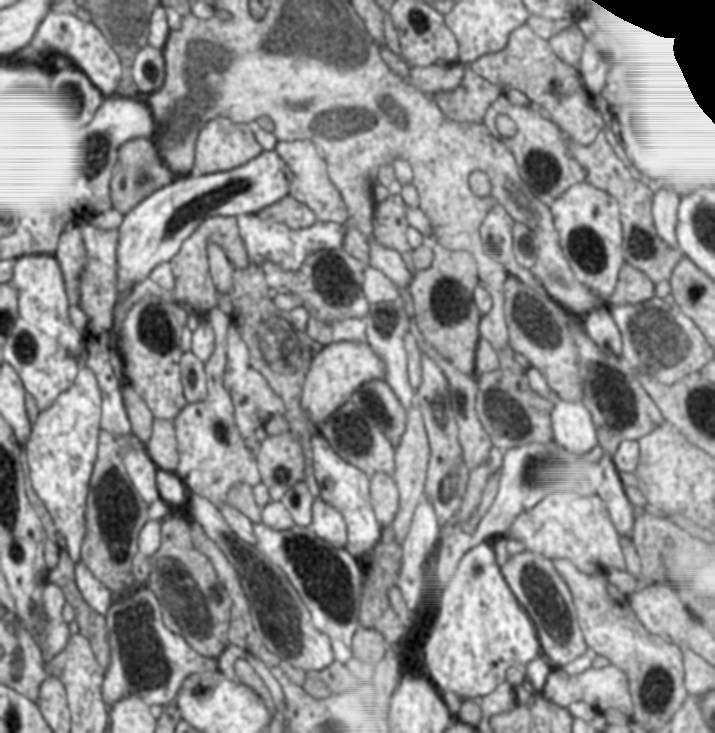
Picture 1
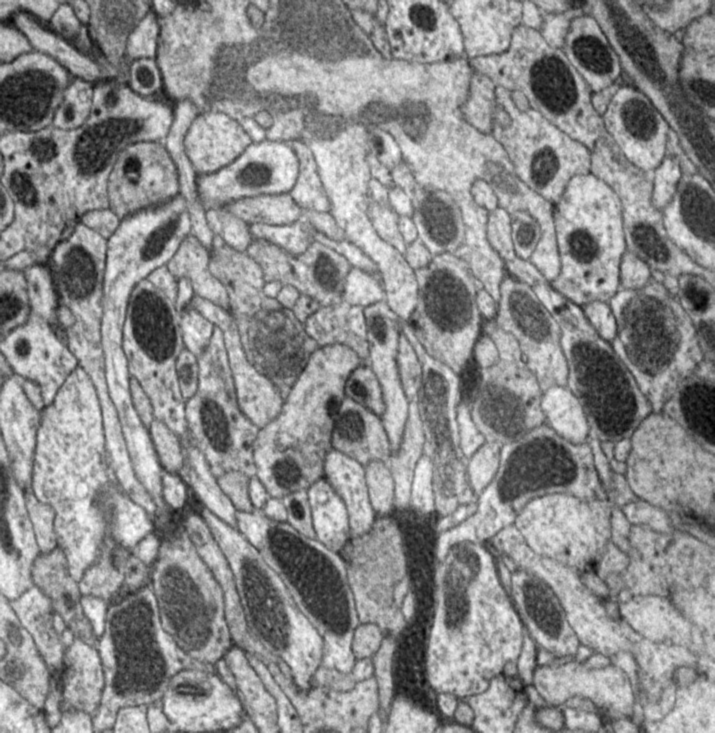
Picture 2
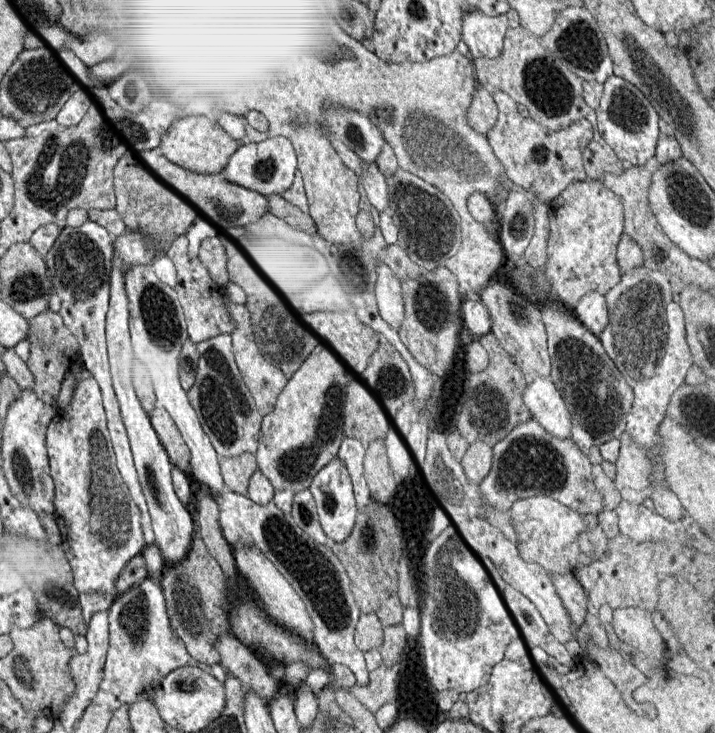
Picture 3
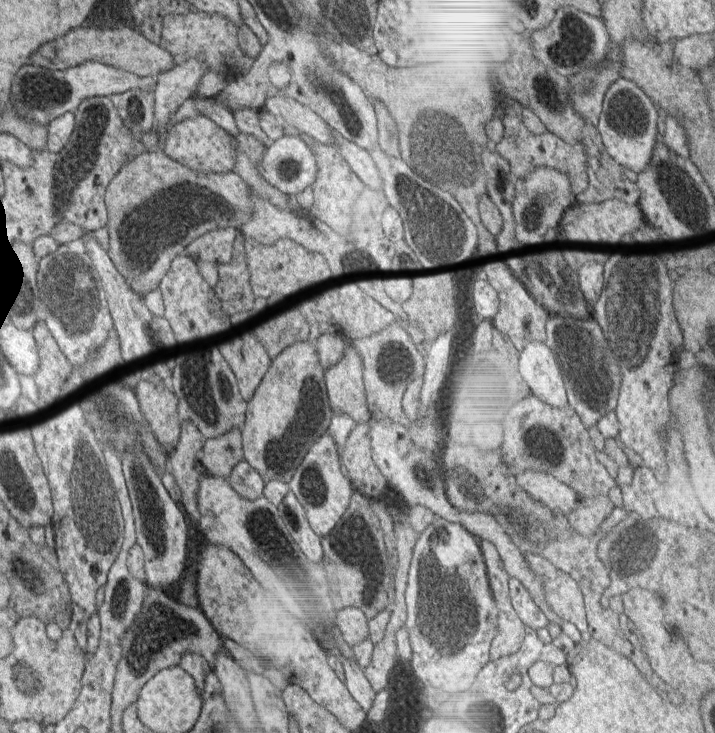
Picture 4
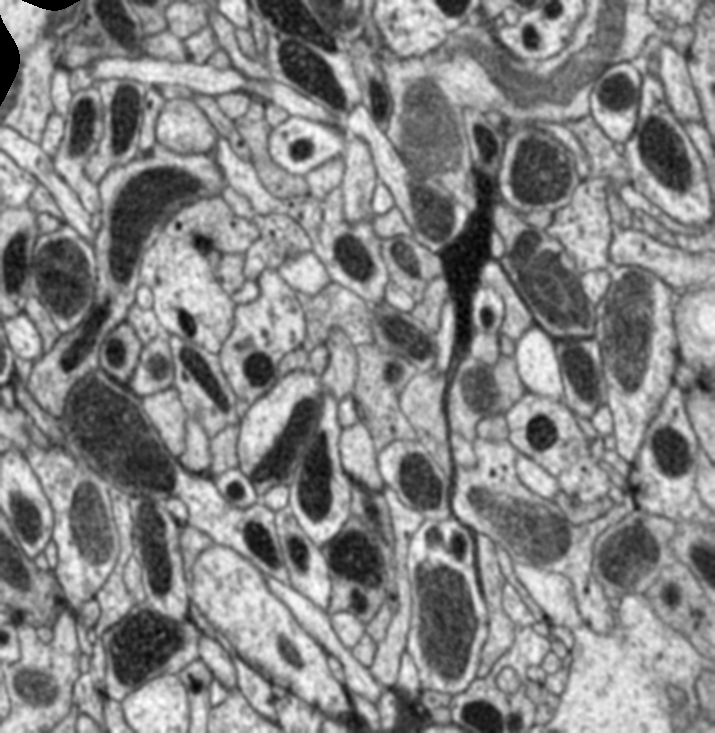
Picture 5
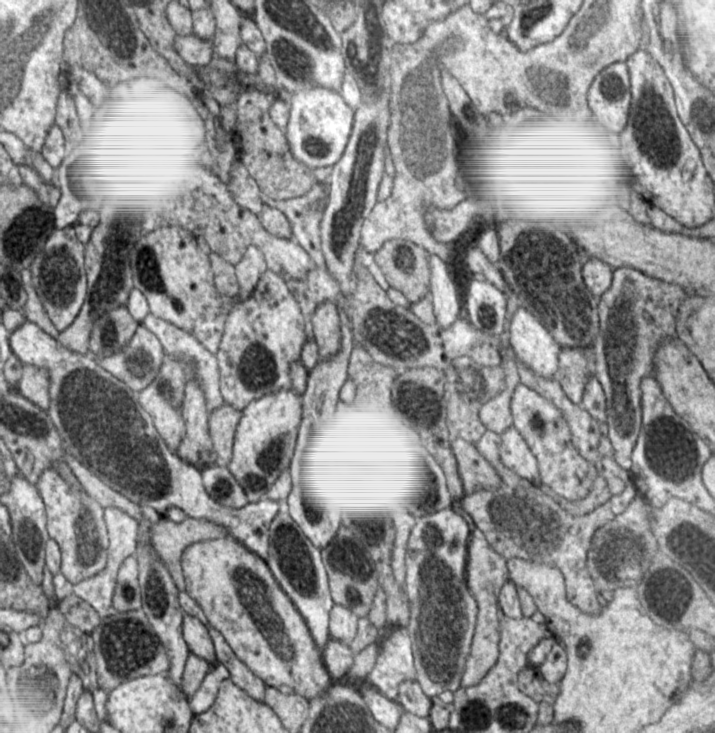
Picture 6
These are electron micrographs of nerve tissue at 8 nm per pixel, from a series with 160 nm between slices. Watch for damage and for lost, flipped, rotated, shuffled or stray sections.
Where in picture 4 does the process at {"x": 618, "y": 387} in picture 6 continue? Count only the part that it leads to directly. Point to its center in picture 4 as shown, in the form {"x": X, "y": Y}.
{"x": 637, "y": 308}

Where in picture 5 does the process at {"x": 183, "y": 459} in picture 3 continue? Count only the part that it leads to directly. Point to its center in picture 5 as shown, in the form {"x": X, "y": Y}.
{"x": 166, "y": 410}

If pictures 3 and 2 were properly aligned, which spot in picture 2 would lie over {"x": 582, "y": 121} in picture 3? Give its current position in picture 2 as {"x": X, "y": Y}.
{"x": 585, "y": 118}

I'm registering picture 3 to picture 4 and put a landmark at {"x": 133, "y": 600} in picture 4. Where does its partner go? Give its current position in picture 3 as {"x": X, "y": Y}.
{"x": 140, "y": 603}

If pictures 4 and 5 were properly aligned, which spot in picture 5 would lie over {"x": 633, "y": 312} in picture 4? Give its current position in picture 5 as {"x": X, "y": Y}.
{"x": 637, "y": 328}

